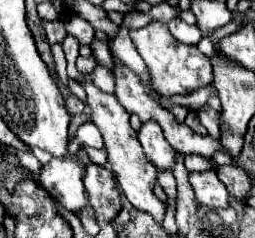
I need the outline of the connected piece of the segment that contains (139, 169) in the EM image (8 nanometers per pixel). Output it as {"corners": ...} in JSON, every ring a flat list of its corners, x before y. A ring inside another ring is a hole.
{"corners":[[81,74,81,86,85,88,87,92,87,106,89,106,89,114,91,114,91,120,93,124,101,130,103,134,103,140,105,140,105,146,107,146,107,152,109,152,109,164,111,164,111,170,119,182,119,186,123,188,127,200,141,212,149,212,157,222,163,220,165,216,165,204,153,194,153,186,155,186,155,180,157,180,157,170,149,166,149,162,143,158,143,150,139,146,139,140,137,140,137,132,131,128,129,124,129,114,127,110,119,104,117,96,115,94,107,94,103,90,99,90,95,84,93,84,93,78,91,74]]}

